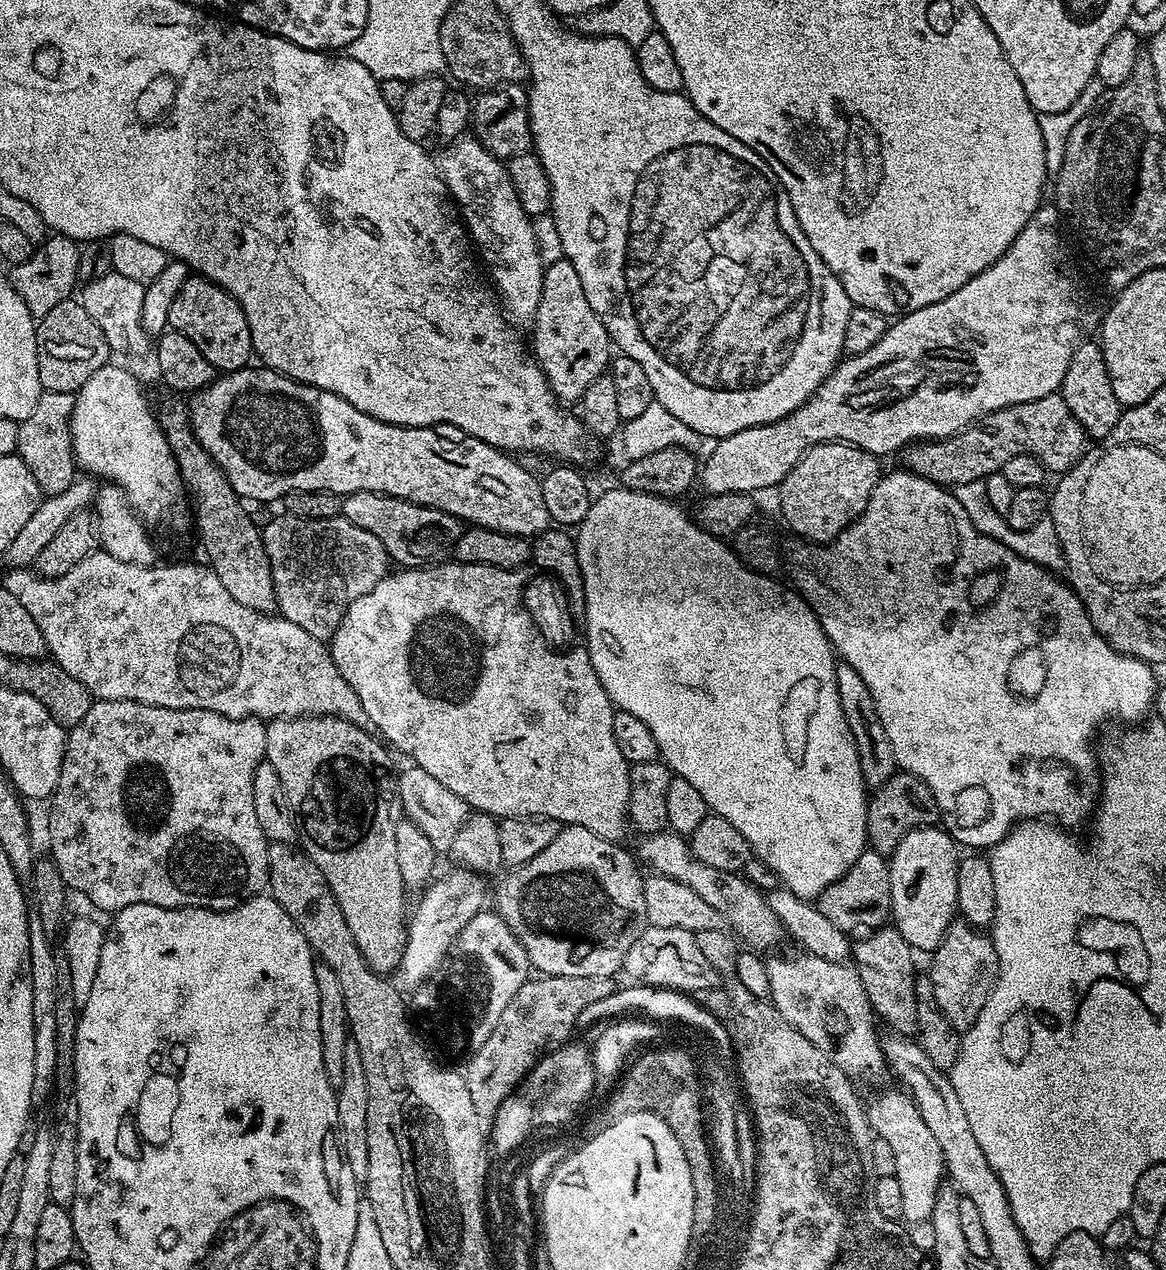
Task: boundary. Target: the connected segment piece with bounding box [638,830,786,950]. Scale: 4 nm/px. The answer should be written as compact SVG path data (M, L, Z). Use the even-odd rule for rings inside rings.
M671 830L653 832L645 835L640 844L638 856L645 865L649 864L651 871L657 876L669 876L682 886L690 886L702 902L714 906L724 917L724 923L741 941L744 940L749 949L764 950L760 948L772 948L780 939L785 939L784 927L780 925L778 914L770 910L768 898L759 888L745 880L739 872L719 872L714 866L706 866L706 862L698 862L692 856L690 844L683 836L677 836Z

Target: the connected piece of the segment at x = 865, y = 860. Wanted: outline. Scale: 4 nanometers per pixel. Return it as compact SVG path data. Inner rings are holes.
M865 850L858 862L854 862L854 866L850 866L850 870L846 870L846 874L838 878L838 882L826 886L826 890L822 890L814 903L818 910L822 910L824 917L830 918L830 922L834 922L834 926L838 926L838 930L843 932L867 934L885 927L892 915L888 860L882 854Z

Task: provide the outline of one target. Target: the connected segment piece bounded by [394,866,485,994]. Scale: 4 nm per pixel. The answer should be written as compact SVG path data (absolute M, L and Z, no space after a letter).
M453 867L453 872L437 875L423 889L424 897L416 908L416 913L411 913L406 927L408 937L404 943L404 954L398 971L394 976L394 983L401 994L409 994L436 967L445 963L452 944L462 934L466 922L474 918L485 907L484 904L484 880L485 877L479 872L471 872L468 868Z

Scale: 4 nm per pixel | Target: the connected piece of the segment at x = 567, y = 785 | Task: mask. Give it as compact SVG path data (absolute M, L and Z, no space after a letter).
M441 562L430 568L393 571L385 576L382 582L378 582L378 586L370 590L370 594L354 598L330 641L332 661L334 666L338 666L338 674L342 674L342 678L346 678L350 686L354 686L358 702L362 702L363 708L366 709L369 725L393 749L396 747L402 755L409 756L412 759L409 761L415 767L438 778L438 782L442 782L446 790L454 790L458 798L468 803L469 809L497 818L534 816L556 820L562 826L586 826L586 830L591 830L602 838L623 841L630 802L630 765L626 758L622 758L622 750L618 750L617 744L614 743L612 699L606 694L602 682L598 682L598 674L594 674L587 647L580 646L573 652L557 650L544 640L536 628L530 614L524 609L523 602L524 586L530 579L528 571L527 567L495 568L489 564L459 562Z

